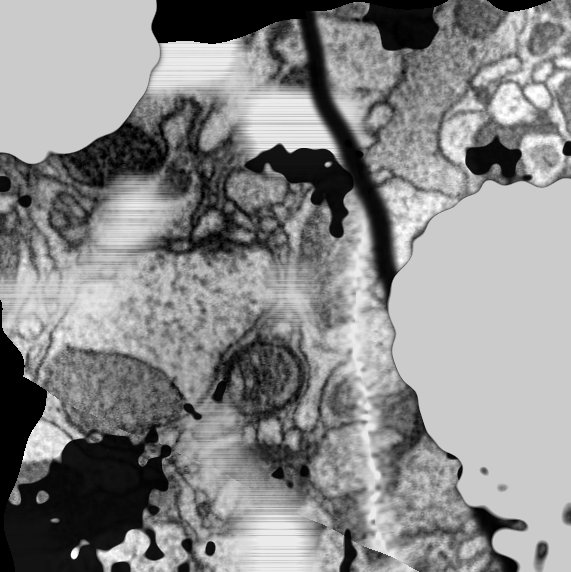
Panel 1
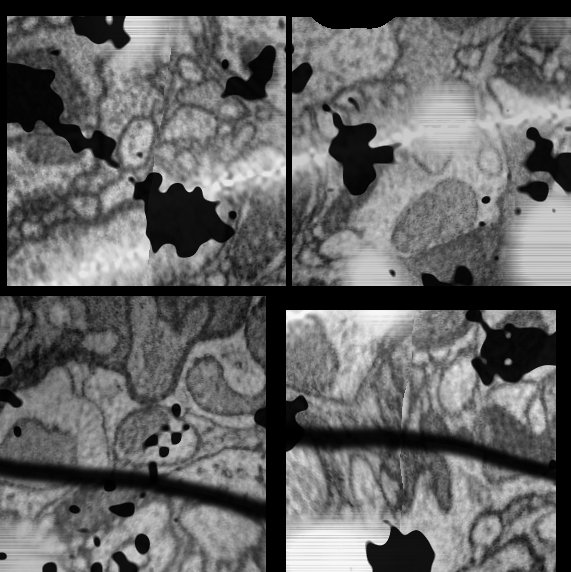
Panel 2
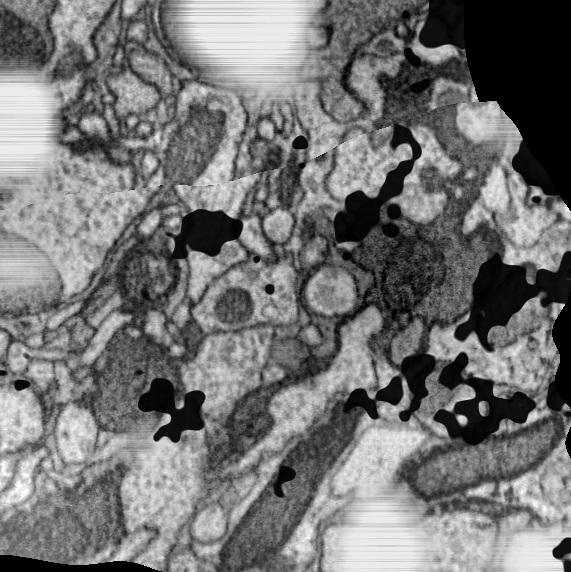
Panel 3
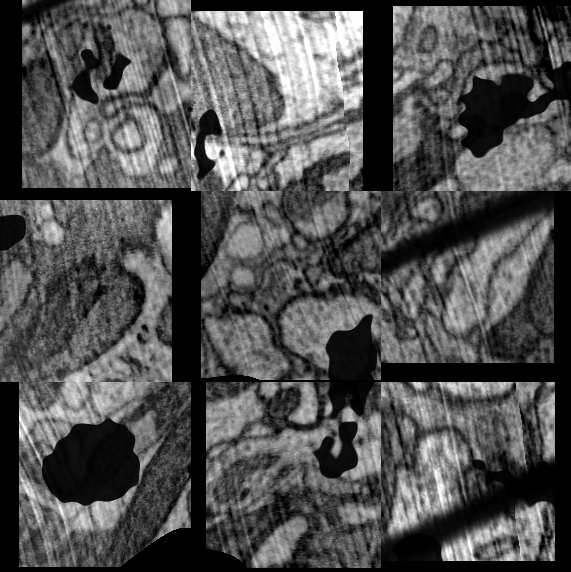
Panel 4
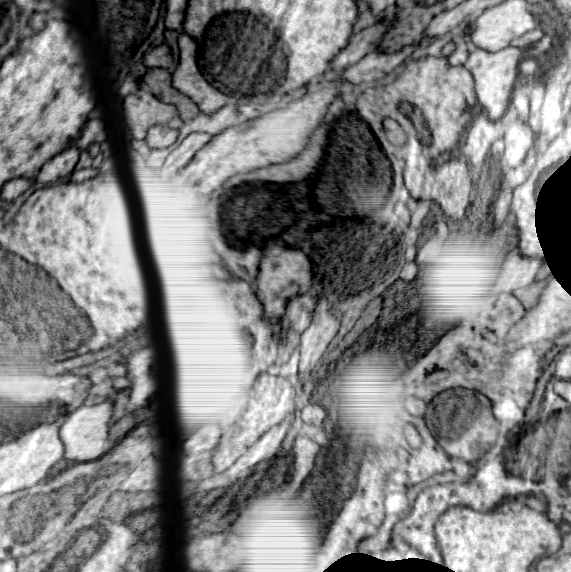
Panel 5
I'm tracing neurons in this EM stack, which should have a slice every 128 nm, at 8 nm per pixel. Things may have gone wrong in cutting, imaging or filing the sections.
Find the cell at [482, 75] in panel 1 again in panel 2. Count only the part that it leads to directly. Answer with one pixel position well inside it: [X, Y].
[470, 57]

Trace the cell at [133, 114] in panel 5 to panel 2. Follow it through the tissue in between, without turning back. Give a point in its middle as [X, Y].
[192, 124]

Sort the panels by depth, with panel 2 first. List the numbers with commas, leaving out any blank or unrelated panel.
2, 1, 3, 4, 5

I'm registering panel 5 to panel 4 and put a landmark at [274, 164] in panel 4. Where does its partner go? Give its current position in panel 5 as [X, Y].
[123, 378]

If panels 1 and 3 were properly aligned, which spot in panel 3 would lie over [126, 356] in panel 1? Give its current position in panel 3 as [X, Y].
[23, 237]

